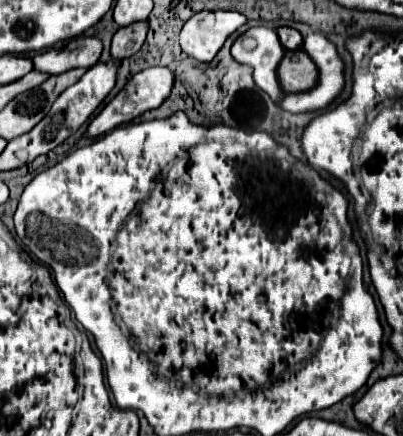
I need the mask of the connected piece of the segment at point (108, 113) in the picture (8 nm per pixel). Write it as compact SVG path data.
M149 67L149 69L141 71L141 73L137 73L137 75L101 109L101 113L89 123L89 127L87 127L87 131L85 131L83 137L85 137L85 139L93 139L93 137L99 137L99 135L105 135L105 133L113 131L115 127L133 121L133 119L139 117L141 113L159 107L159 105L169 97L171 85L173 85L173 71L171 71L169 67Z

